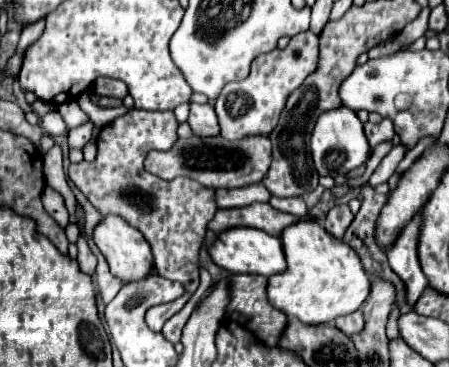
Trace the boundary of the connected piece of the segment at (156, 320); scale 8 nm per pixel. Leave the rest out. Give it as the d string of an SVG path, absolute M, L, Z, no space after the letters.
M183 293L179 299L175 299L173 303L167 303L167 305L159 305L159 307L151 307L147 311L147 325L153 329L153 331L161 331L163 323L167 319L171 319L179 309L183 309L183 305L191 299L191 293Z

